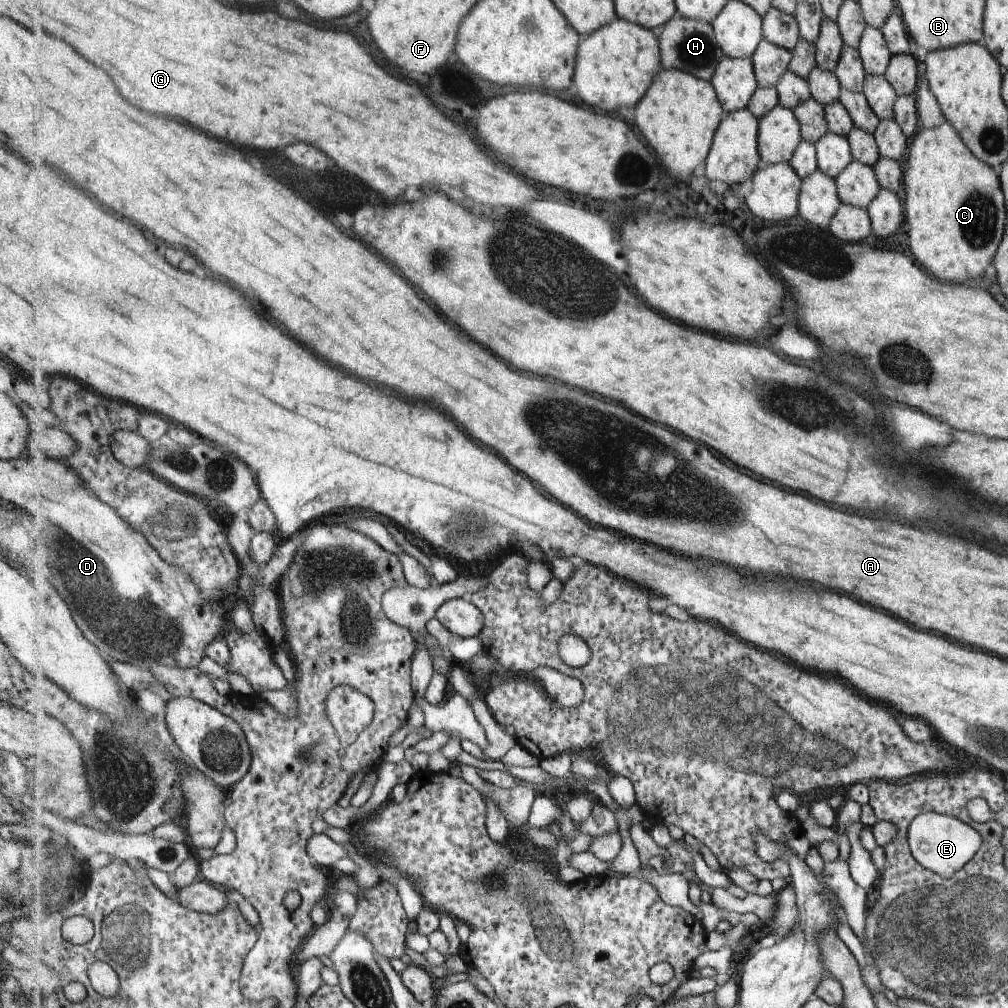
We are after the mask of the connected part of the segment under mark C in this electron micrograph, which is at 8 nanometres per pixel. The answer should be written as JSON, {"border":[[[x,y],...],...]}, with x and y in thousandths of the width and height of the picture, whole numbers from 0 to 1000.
{"border":[[[938,121],[930,127],[912,126],[903,137],[902,150],[895,160],[895,201],[900,222],[900,240],[906,256],[930,278],[955,280],[959,276],[976,273],[975,268],[985,258],[985,252],[995,234],[995,220],[999,220],[999,208],[995,204],[995,192],[987,171],[961,151],[945,125]]]}

